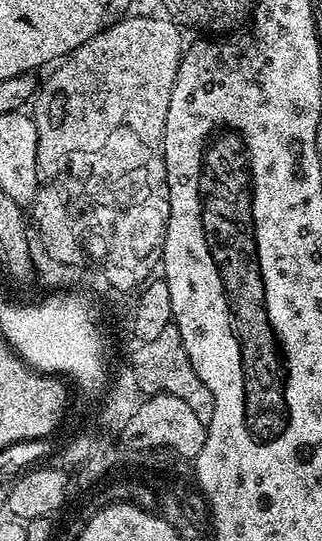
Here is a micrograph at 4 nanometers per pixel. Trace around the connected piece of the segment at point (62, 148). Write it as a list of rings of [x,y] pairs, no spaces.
[[[161,17],[115,21],[113,26],[107,26],[102,33],[78,47],[65,61],[49,71],[50,79],[44,82],[36,98],[38,107],[32,110],[32,117],[38,129],[39,159],[60,157],[64,152],[95,154],[108,140],[108,128],[117,126],[125,127],[141,142],[161,143],[162,135],[166,133],[168,106],[172,100],[184,53],[183,31],[169,17]]]

